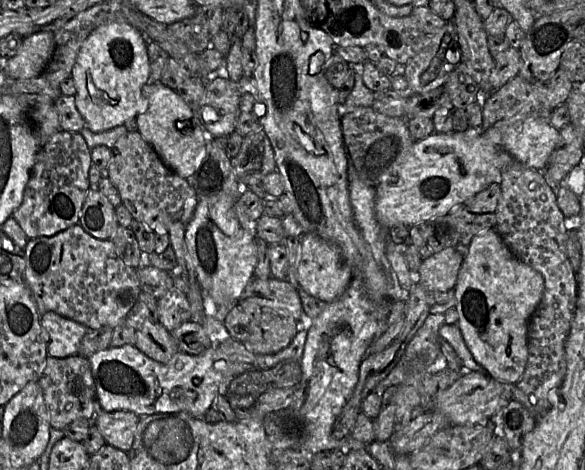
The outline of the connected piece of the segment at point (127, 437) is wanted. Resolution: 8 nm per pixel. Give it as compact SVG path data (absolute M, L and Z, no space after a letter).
M99 410L92 421L100 431L106 444L128 452L134 442L140 416L132 411Z

